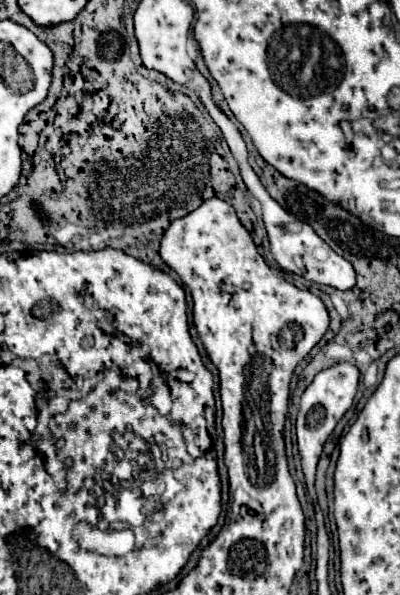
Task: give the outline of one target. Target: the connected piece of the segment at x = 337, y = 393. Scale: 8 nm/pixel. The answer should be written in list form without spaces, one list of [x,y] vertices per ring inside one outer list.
[[[337,363],[329,369],[323,369],[301,395],[301,405],[297,415],[297,443],[299,443],[299,455],[301,455],[309,495],[315,495],[317,461],[323,451],[323,445],[333,433],[339,419],[353,405],[357,387],[359,387],[359,369],[353,363]]]

